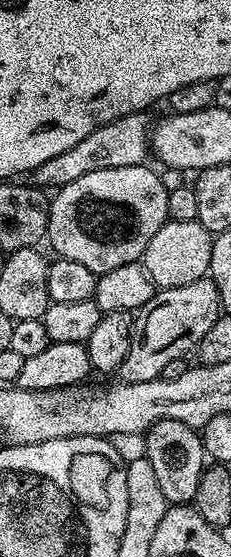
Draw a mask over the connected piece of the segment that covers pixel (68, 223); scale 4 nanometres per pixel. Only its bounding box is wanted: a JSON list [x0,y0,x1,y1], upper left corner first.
[48,165,168,275]

